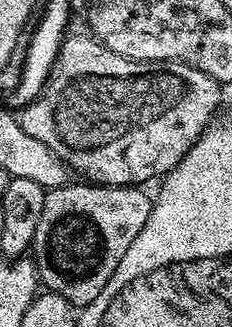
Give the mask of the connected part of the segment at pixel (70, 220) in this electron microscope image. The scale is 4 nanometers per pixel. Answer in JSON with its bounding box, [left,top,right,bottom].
[32,181,151,309]

